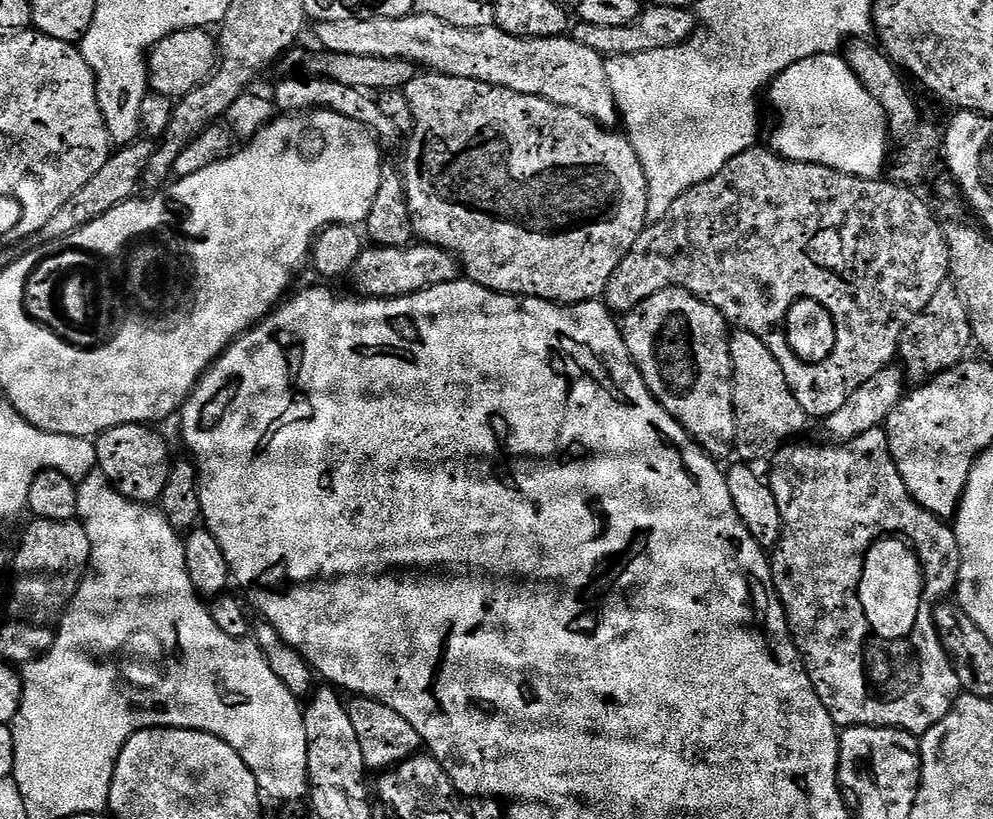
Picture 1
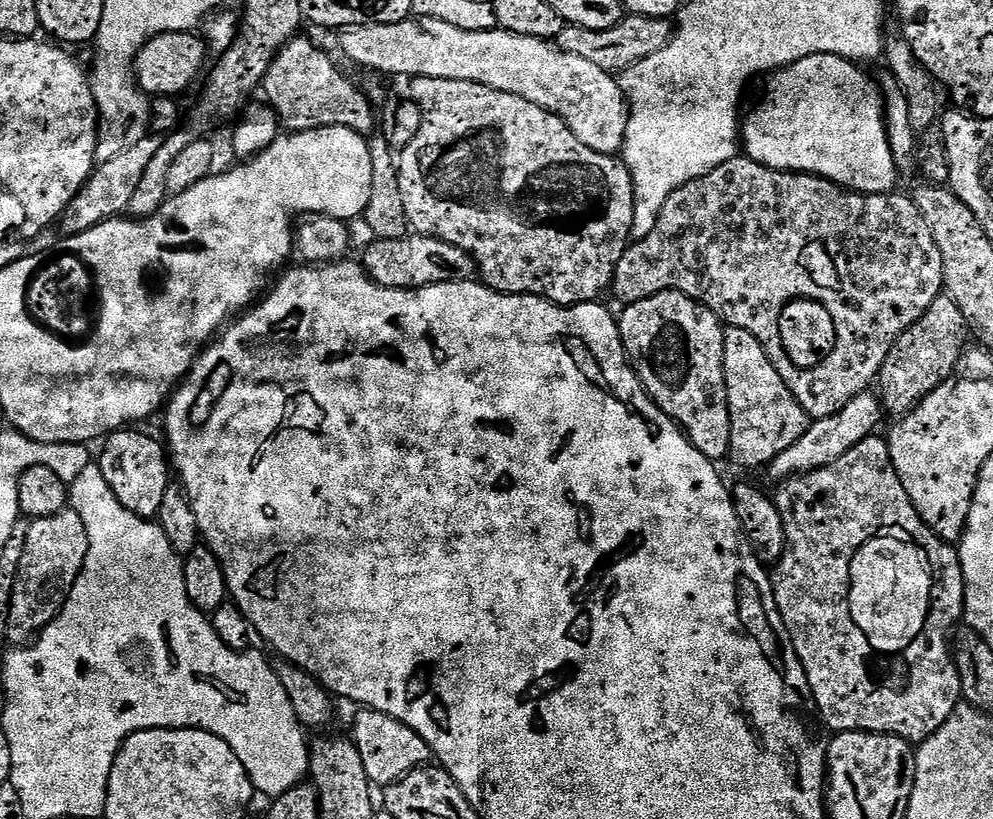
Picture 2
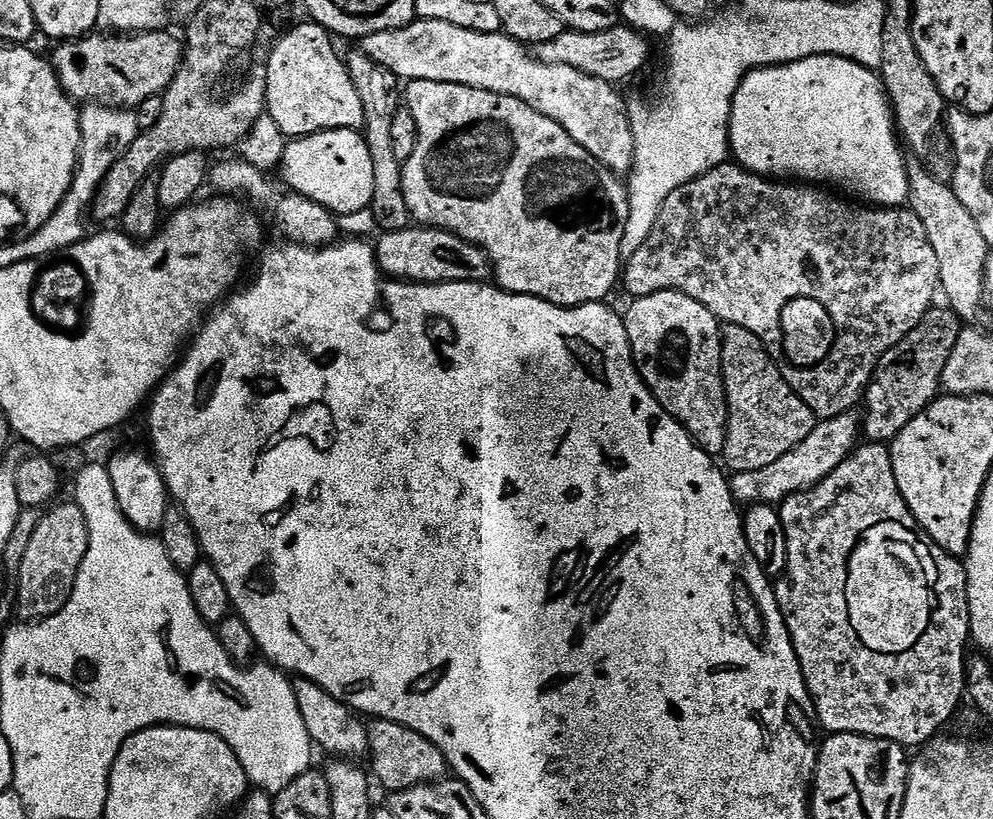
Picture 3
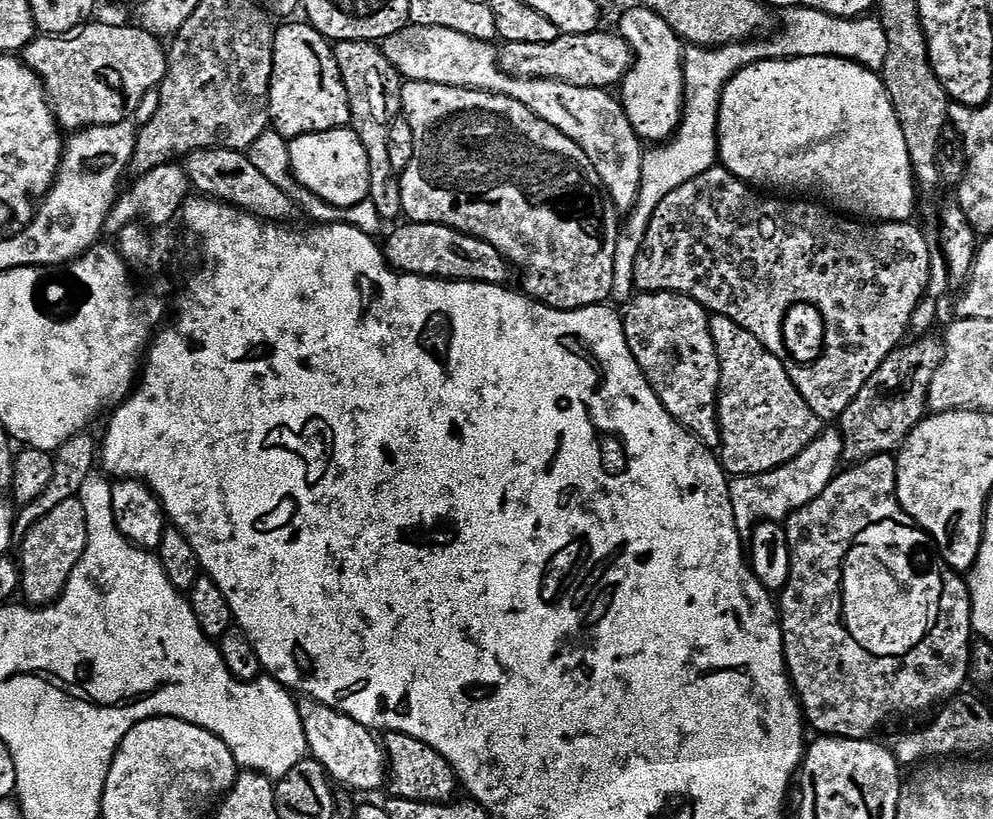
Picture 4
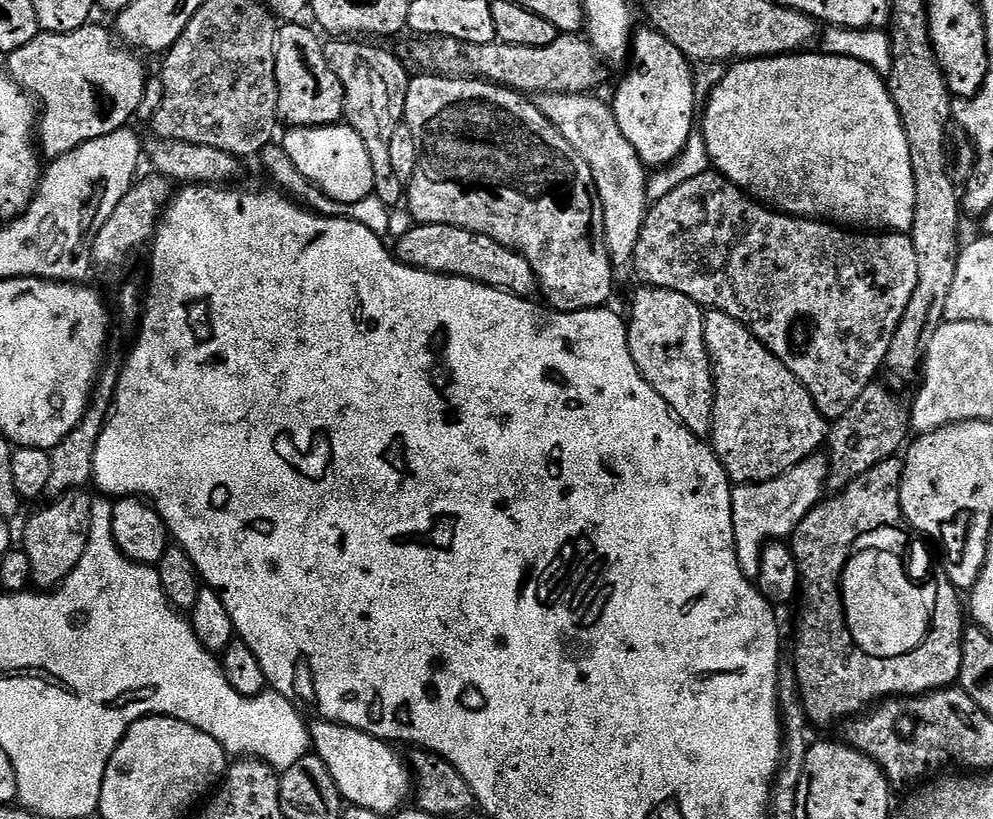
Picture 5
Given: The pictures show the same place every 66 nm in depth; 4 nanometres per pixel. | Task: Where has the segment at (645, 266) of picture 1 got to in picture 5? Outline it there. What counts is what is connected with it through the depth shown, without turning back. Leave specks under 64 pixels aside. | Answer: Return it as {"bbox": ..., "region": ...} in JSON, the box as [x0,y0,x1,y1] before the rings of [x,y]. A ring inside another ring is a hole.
{"bbox":[632,170,918,421],"region":[[[715,170],[698,174],[698,178],[690,178],[690,182],[682,182],[678,190],[670,190],[666,198],[655,201],[648,209],[648,216],[644,219],[642,234],[638,238],[638,246],[634,250],[632,263],[635,279],[640,279],[641,285],[649,288],[665,288],[674,290],[678,294],[686,294],[701,309],[730,314],[738,322],[742,322],[779,360],[787,366],[798,378],[798,382],[810,394],[822,415],[829,421],[838,419],[866,390],[866,386],[877,379],[876,371],[885,367],[890,350],[890,342],[894,330],[900,321],[901,314],[910,302],[910,294],[914,294],[914,286],[918,282],[918,258],[914,254],[914,242],[911,235],[903,232],[881,232],[879,234],[865,234],[860,230],[849,230],[844,226],[829,224],[823,220],[809,220],[802,216],[789,216],[787,212],[775,211],[755,200],[743,188],[732,184],[726,177]],[[801,316],[812,323],[812,337],[808,345],[801,352],[792,349],[792,323]]]}

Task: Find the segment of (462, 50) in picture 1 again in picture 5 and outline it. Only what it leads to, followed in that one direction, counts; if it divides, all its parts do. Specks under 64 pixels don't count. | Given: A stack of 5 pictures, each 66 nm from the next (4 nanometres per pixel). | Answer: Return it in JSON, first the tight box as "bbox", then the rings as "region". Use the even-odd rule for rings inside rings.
{"bbox":[538,94,650,281],"region":[[[543,94],[539,97],[538,107],[556,127],[558,134],[562,134],[562,138],[566,138],[582,158],[586,158],[586,166],[590,166],[596,193],[602,202],[606,250],[610,254],[615,279],[620,281],[631,277],[634,272],[634,250],[650,207],[649,173],[634,146],[622,134],[611,107],[594,97],[592,94]]]}

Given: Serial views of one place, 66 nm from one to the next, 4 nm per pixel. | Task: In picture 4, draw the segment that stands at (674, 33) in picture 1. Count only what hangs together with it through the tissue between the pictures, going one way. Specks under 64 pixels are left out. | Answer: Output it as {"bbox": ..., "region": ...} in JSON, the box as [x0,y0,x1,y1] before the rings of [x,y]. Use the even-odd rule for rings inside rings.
{"bbox":[499,30,633,89],"region":[[[597,30],[590,34],[557,34],[550,42],[505,43],[499,49],[500,68],[518,78],[557,80],[570,86],[611,89],[619,85],[633,62],[631,46],[615,31]]]}

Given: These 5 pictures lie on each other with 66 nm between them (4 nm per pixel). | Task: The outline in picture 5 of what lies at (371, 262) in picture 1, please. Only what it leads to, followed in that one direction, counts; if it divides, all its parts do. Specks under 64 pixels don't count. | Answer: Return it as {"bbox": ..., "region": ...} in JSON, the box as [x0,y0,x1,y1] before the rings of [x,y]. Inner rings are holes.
{"bbox":[395,224,538,298],"region":[[[416,224],[410,230],[410,234],[402,234],[395,244],[396,259],[411,268],[420,268],[423,272],[441,272],[444,276],[461,276],[467,280],[525,298],[531,297],[533,295],[531,292],[535,293],[538,288],[534,270],[530,262],[526,262],[524,255],[514,251],[513,248],[502,246],[502,242],[494,242],[494,238],[486,238],[486,234],[467,232],[465,228],[455,228],[449,224]]]}

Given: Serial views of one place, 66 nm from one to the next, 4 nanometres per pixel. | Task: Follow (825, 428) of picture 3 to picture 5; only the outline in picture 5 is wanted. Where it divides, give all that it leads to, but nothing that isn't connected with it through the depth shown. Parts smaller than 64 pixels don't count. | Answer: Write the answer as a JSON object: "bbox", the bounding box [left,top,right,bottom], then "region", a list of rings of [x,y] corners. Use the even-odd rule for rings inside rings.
{"bbox":[733,454,827,578],"region":[[[817,454],[798,462],[798,466],[786,470],[786,474],[778,474],[761,484],[737,484],[733,487],[734,550],[742,574],[755,578],[760,565],[760,551],[764,549],[764,545],[791,537],[798,522],[802,522],[808,511],[820,503],[826,488],[827,476],[827,455]]]}

